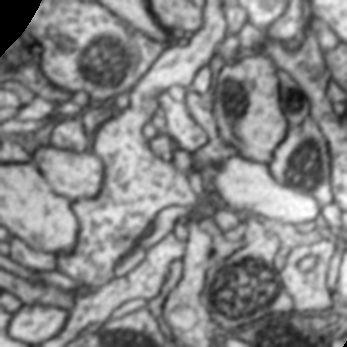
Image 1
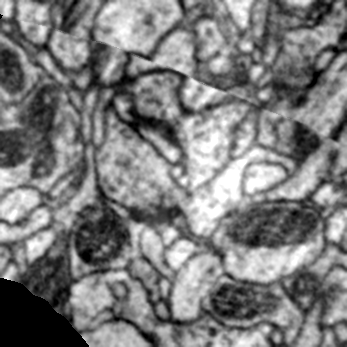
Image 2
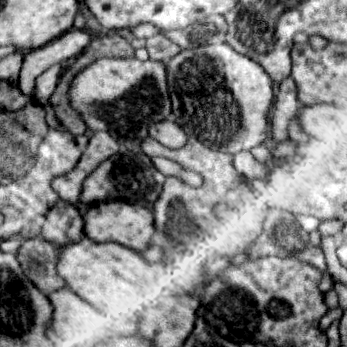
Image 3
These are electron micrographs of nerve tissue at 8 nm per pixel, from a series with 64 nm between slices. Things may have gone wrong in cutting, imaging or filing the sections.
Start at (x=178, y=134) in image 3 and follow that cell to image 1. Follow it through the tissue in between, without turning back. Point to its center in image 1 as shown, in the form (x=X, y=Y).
(x=182, y=127)

